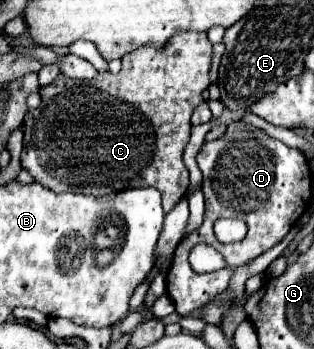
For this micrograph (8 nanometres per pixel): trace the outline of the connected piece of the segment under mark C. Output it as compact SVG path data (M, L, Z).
M180 31L176 33L170 43L156 51L152 47L142 47L142 49L136 49L128 55L122 57L122 71L118 75L114 73L98 73L98 77L90 79L90 81L74 81L74 79L68 79L64 75L58 75L54 79L54 83L46 85L44 89L40 89L40 95L42 95L42 105L38 109L30 109L24 117L24 125L22 125L22 131L24 131L24 149L22 149L22 167L26 171L30 171L30 175L46 185L50 191L54 193L84 193L84 195L94 195L94 197L102 197L102 195L110 195L110 193L118 193L122 189L130 189L130 187L156 187L160 193L162 193L162 207L164 207L164 213L170 213L172 207L186 195L188 191L188 185L190 185L190 179L188 179L188 169L182 161L182 153L184 153L184 147L190 139L190 115L194 111L194 107L198 107L204 99L202 99L202 91L208 89L208 71L210 71L210 61L212 61L212 43L208 41L206 33L196 33L196 31Z

